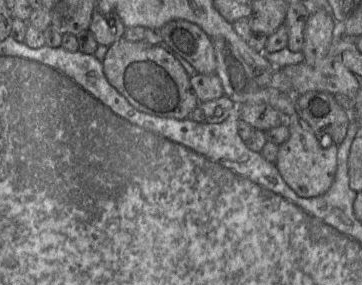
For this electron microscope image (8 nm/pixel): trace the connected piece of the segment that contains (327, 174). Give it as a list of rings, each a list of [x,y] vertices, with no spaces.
[[[296,114],[285,118],[290,136],[279,146],[275,165],[284,181],[298,196],[302,198],[319,196],[325,193],[334,181],[339,145],[334,144],[329,135],[323,135],[318,142],[317,135]]]

